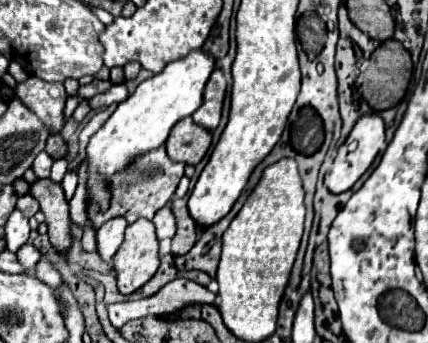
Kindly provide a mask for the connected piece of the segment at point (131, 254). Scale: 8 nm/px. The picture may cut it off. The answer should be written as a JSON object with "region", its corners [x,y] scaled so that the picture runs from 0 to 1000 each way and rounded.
{"region":[[[327,636],[299,659],[294,694],[266,746],[276,845],[308,857],[364,799],[369,776],[369,694],[355,641]]]}

